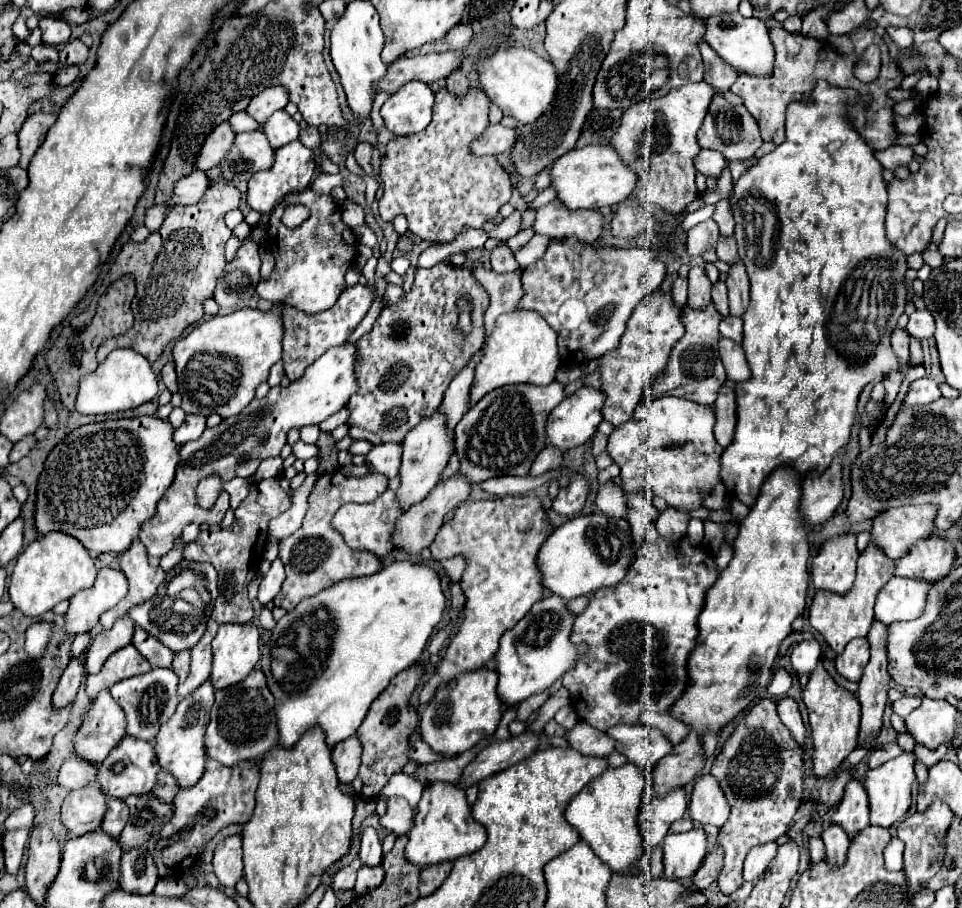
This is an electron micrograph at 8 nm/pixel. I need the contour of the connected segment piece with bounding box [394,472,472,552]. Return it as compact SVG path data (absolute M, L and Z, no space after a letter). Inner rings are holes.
M454 474L450 478L446 478L444 482L436 484L432 488L432 494L428 494L428 498L424 498L424 502L418 502L416 506L412 506L396 524L394 530L394 544L406 552L420 552L422 548L430 546L436 538L436 532L440 530L440 526L444 524L444 516L454 510L456 506L460 506L462 502L466 502L470 498L470 490L472 490L472 482L468 482L468 478L464 478L462 474Z

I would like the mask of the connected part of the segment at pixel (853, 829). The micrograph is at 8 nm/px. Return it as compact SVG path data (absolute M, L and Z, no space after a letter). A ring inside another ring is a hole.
M858 780L848 782L840 804L832 810L832 822L842 824L848 836L854 836L862 828L870 824L870 810L868 810L868 796L864 784Z

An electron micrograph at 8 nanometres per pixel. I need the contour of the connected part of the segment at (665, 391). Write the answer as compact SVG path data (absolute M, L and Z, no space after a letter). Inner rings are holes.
M686 304L682 308L682 322L684 322L686 332L672 348L672 354L668 356L668 362L666 362L666 370L662 370L648 384L644 398L642 398L644 402L650 402L650 400L656 400L662 396L688 398L688 400L704 404L704 406L712 406L716 402L716 394L718 394L720 386L724 386L724 382L726 382L724 366L722 366L718 350L716 350L716 346L720 342L718 324L722 320L724 320L724 316L714 308L714 304L708 304L702 310L696 310L690 304Z

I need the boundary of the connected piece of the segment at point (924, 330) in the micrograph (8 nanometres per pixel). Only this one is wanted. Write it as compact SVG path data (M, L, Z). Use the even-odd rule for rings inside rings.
M916 310L912 316L910 316L910 322L906 326L908 334L914 336L914 338L920 338L920 340L928 340L934 336L934 318L928 310Z

